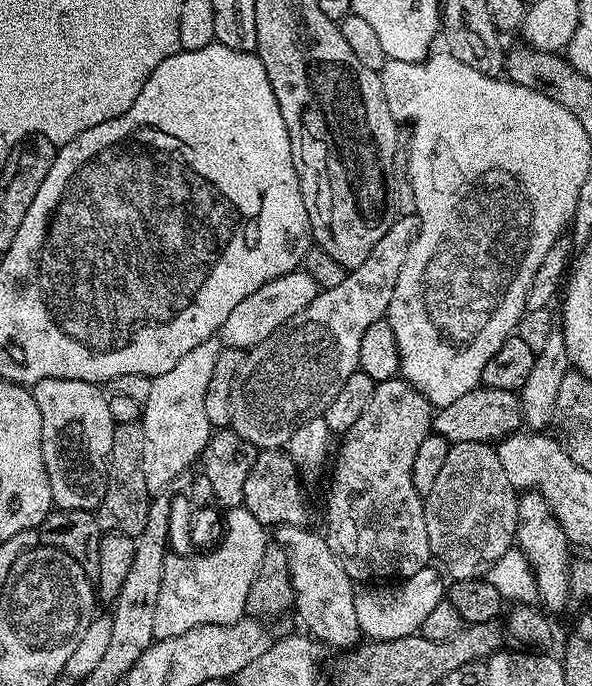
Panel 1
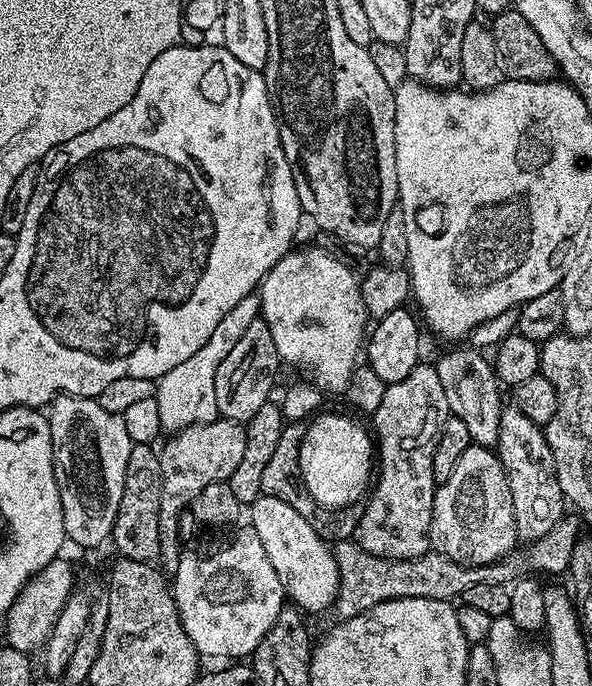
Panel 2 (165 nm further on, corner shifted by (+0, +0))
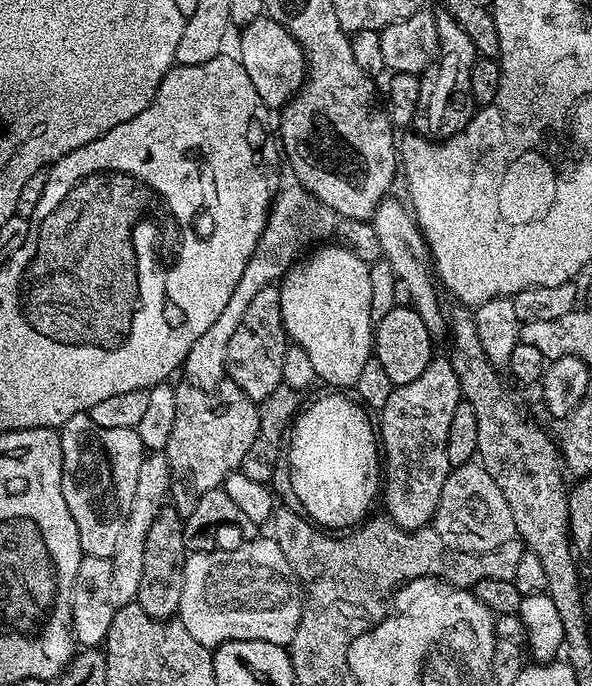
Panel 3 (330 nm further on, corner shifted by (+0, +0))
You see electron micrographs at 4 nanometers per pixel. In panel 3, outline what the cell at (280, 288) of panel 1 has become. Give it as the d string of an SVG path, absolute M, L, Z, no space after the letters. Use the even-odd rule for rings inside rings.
M328 246L317 247L315 250L309 251L303 258L297 260L279 281L278 287L280 290L280 305L282 306L282 322L284 323L284 329L286 330L289 341L299 346L302 350L306 350L306 355L310 358L310 363L314 365L317 377L319 377L323 383L325 380L326 383L333 384L333 386L331 386L333 389L348 390L358 382L358 374L362 371L362 366L366 366L366 362L373 359L374 356L374 322L370 318L369 265L364 264L362 258L354 258L354 254L350 254L350 250L339 246L333 246L333 248L324 247Z

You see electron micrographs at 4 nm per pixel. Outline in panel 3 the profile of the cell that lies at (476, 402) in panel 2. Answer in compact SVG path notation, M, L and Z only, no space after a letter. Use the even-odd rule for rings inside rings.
M385 198L378 206L378 210L372 215L370 223L374 226L374 231L378 233L378 242L382 245L384 259L390 262L394 270L399 287L409 296L411 307L426 322L426 330L431 335L434 342L447 339L448 322L446 319L446 308L440 305L441 293L438 291L437 281L434 279L434 265L432 254L428 251L428 244L424 241L424 235L409 209L404 208L393 198Z

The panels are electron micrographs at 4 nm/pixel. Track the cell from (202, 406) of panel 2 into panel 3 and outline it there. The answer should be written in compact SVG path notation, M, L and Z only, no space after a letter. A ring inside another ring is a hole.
M295 182L289 184L289 188L284 186L277 191L276 199L272 202L272 209L268 212L268 221L258 240L258 246L254 250L254 254L250 254L250 262L246 262L246 270L242 270L242 278L238 278L238 286L234 286L234 294L230 294L230 299L226 302L222 314L218 314L218 318L212 323L210 330L206 330L206 334L202 334L202 338L198 338L198 342L194 342L194 346L190 346L190 350L186 354L182 365L182 372L188 375L185 376L187 383L198 386L207 392L212 392L219 384L225 383L226 346L230 346L230 338L234 335L234 330L238 330L238 322L242 322L242 313L247 309L248 303L261 290L275 285L277 281L285 276L288 269L297 260L301 259L302 254L307 253L313 246L327 241L324 239L327 236L331 237L335 233L338 223L336 212L330 210L330 206L326 206L326 202L318 202L318 198L314 198L314 194L310 194L305 188L300 187L299 184Z

